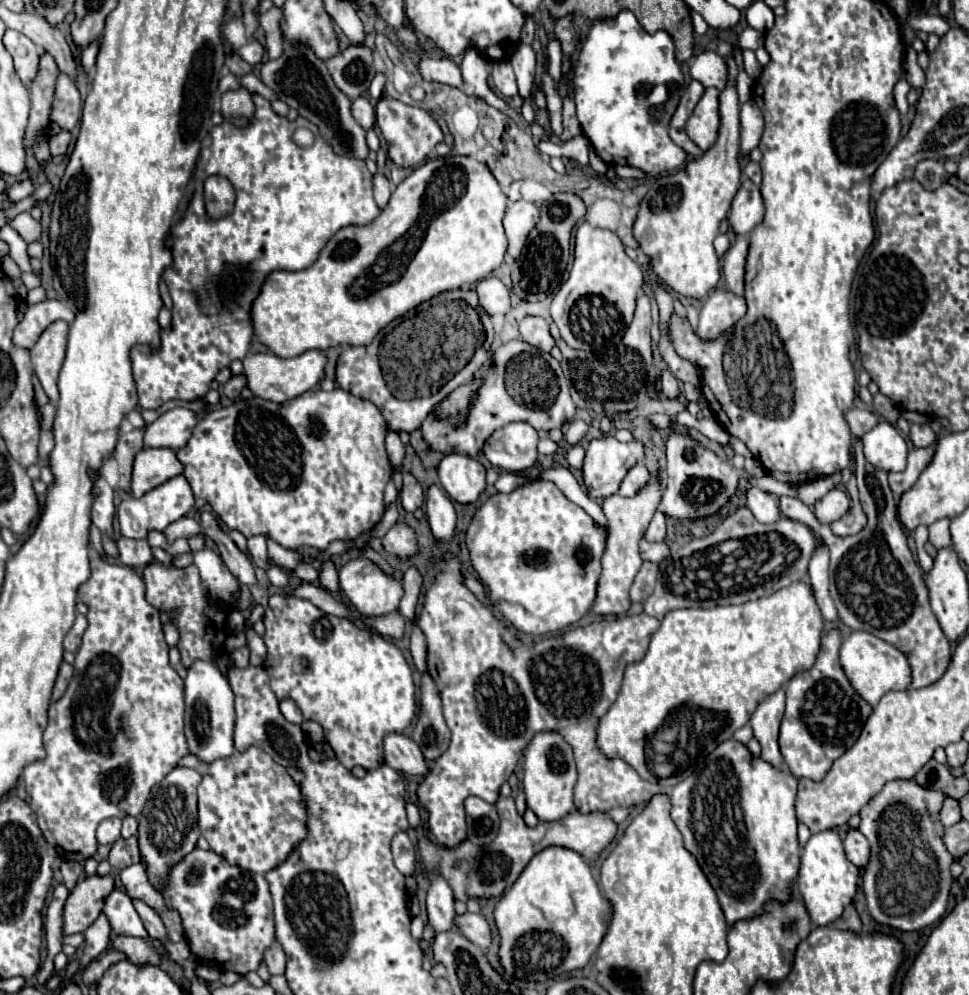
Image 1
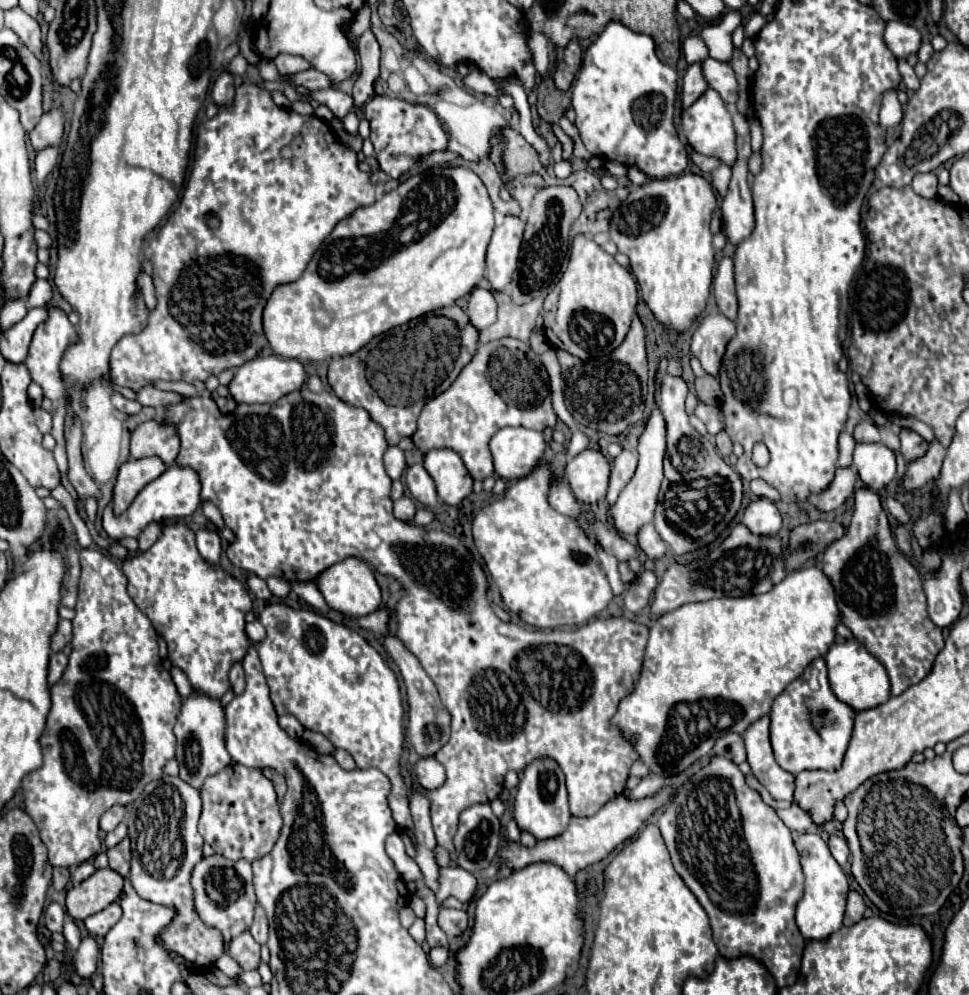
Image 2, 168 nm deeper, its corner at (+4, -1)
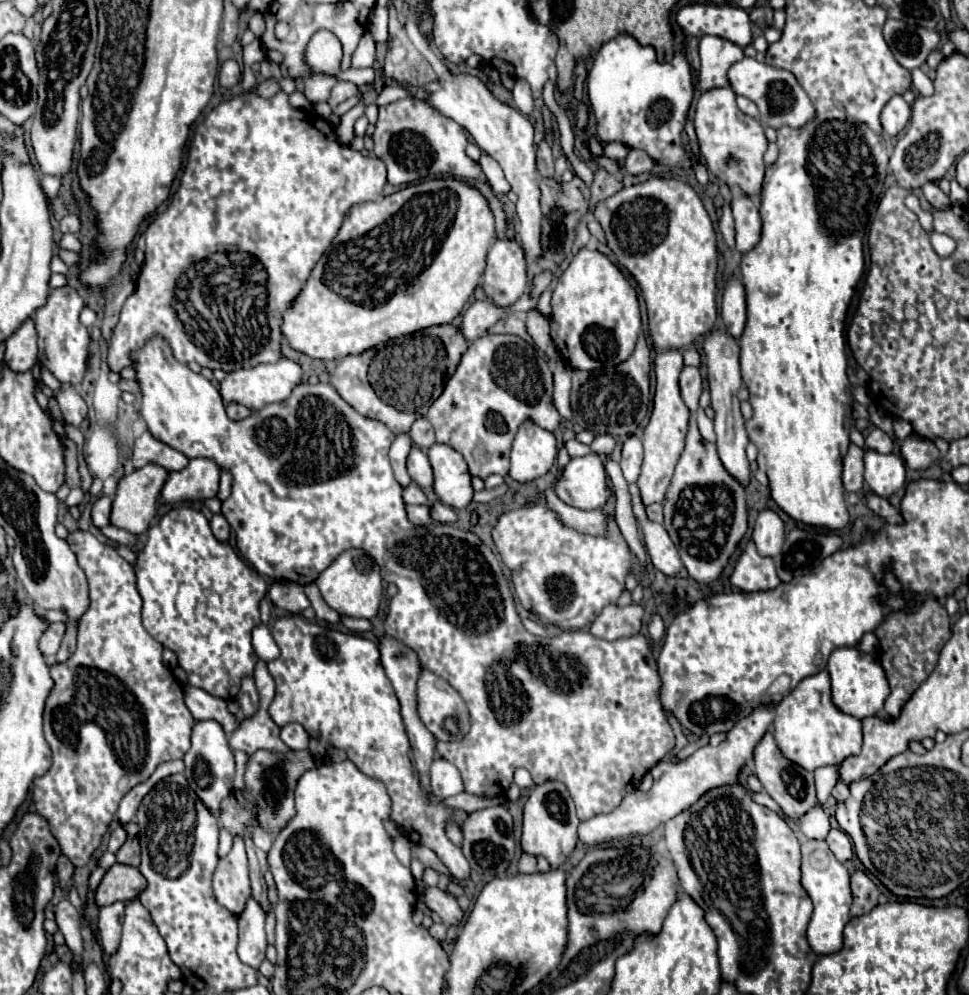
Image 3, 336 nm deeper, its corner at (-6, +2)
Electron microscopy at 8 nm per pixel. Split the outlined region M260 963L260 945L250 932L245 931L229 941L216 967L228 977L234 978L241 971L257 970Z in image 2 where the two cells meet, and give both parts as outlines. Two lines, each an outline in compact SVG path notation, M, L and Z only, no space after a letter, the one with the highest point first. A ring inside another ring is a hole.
M245 931L229 941L228 956L240 966L242 971L257 970L260 963L260 945L250 932Z
M226 949L223 955L221 955L221 958L217 960L216 967L221 970L223 974L231 978L237 977L237 975L242 971L240 966L237 965L237 962L228 956L228 951Z

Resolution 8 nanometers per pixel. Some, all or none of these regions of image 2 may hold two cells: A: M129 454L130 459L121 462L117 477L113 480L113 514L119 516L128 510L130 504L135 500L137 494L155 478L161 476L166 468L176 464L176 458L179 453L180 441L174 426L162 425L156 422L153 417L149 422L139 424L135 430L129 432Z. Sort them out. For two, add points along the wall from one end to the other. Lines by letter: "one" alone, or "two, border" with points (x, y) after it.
A: two, border (130, 459), (155, 456), (167, 466)

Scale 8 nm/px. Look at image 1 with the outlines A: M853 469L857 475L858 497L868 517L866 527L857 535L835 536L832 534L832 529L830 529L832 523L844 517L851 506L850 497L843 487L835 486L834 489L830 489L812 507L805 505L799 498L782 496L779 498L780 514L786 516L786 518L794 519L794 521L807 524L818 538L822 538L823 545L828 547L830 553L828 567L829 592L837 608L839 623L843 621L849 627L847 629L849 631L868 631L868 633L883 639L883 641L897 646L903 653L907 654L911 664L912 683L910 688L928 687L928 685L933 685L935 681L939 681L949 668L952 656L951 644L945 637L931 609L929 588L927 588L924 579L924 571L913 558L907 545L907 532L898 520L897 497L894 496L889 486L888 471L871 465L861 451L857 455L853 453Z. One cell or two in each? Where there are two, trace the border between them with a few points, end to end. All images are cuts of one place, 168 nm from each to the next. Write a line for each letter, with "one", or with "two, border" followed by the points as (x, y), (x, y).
A: two, border (811, 507), (814, 517), (819, 522), (829, 526)

